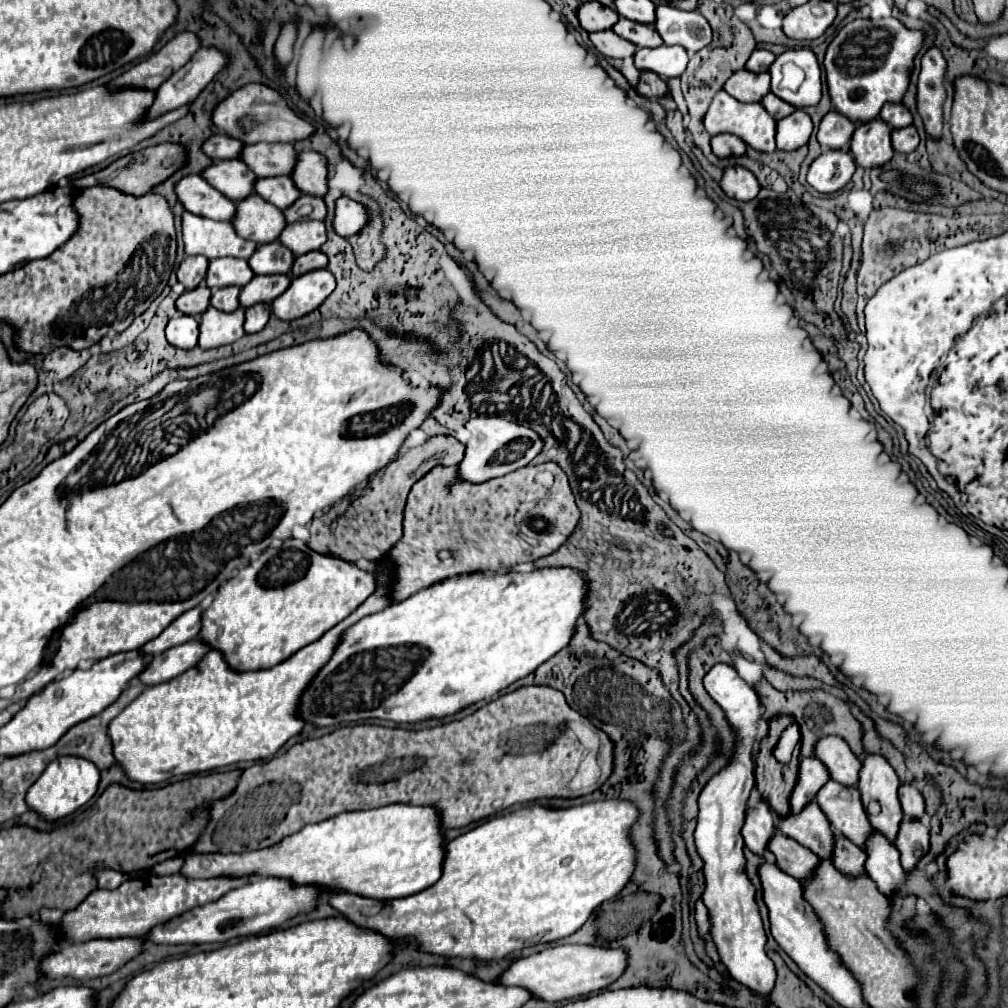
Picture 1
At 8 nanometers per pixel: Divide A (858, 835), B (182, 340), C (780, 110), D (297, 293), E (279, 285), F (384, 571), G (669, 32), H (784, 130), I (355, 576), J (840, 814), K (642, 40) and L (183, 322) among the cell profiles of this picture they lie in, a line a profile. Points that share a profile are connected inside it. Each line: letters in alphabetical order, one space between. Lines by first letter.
A J
B L
C
D
E
F
G
H
I
K

